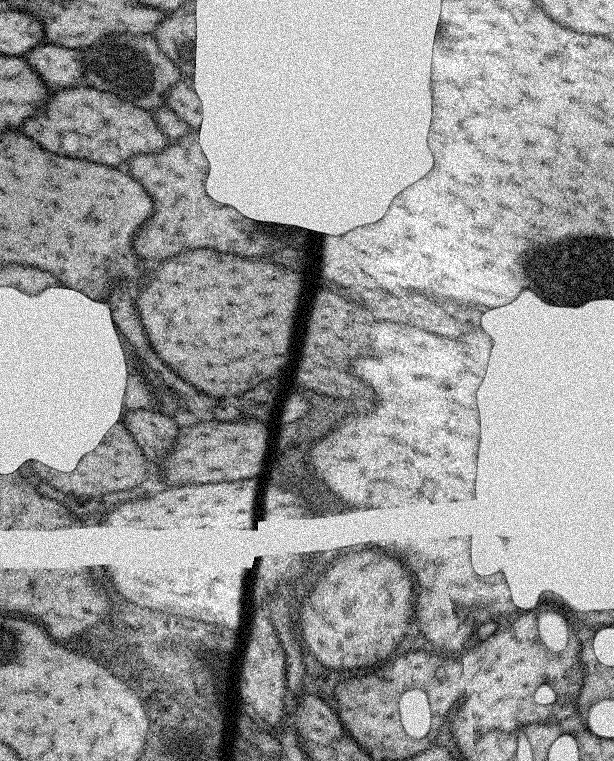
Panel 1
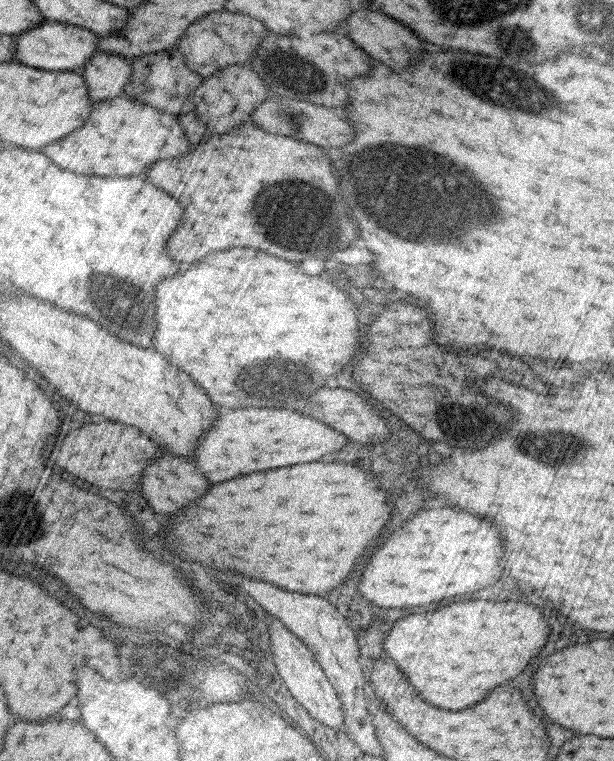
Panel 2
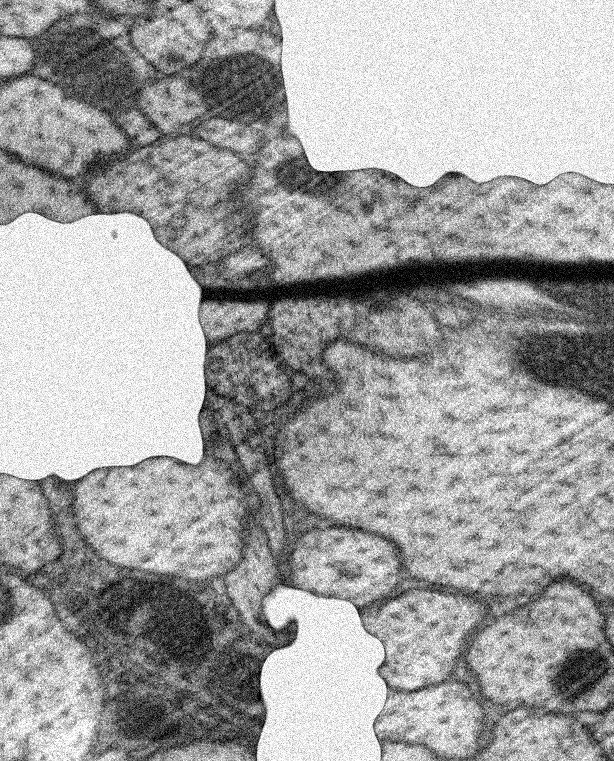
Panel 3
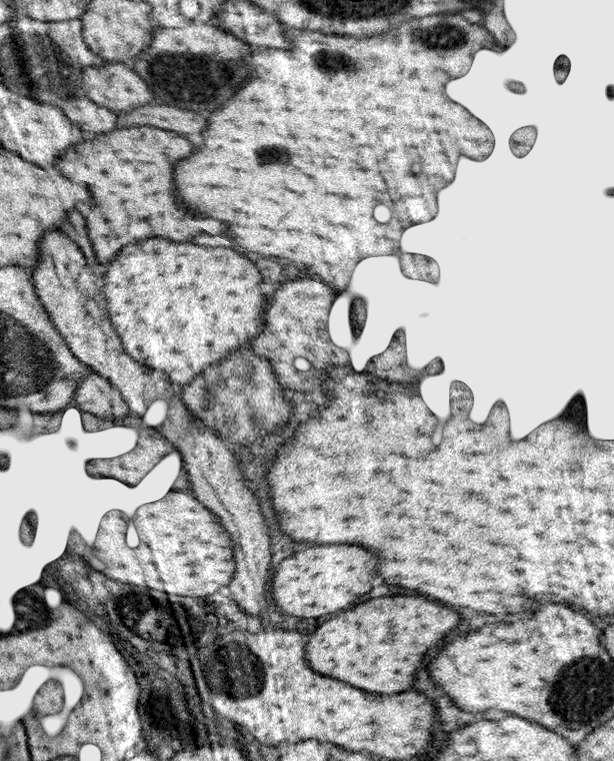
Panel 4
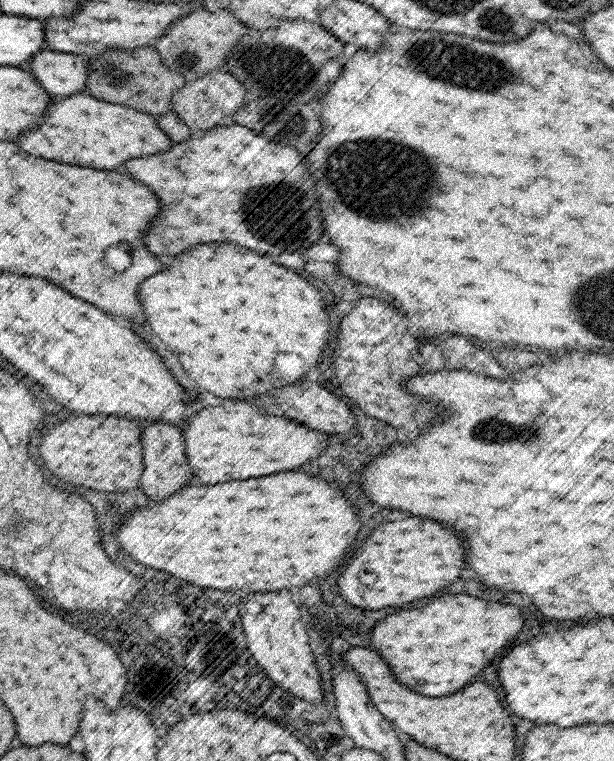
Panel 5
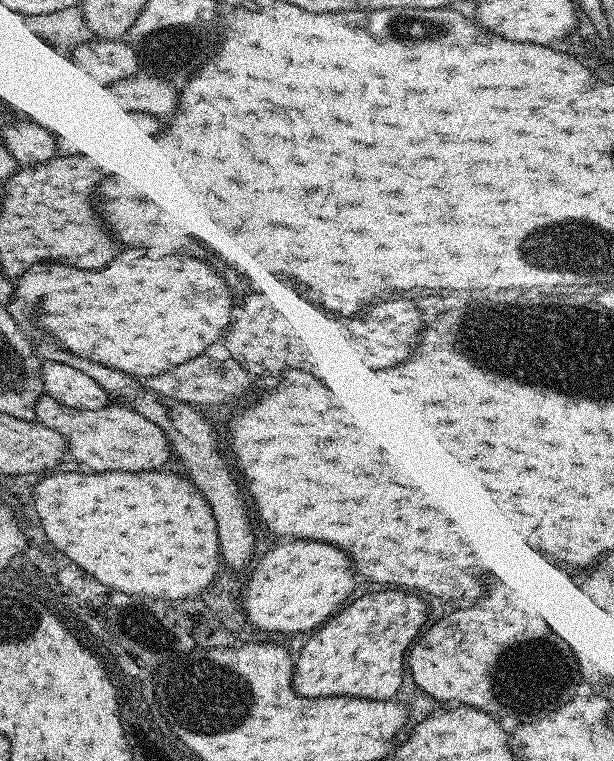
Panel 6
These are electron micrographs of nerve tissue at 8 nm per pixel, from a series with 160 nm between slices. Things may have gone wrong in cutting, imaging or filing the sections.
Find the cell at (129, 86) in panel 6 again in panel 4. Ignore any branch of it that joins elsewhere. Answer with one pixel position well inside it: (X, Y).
(175, 119)

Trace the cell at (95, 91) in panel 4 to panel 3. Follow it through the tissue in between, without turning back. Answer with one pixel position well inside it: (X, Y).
(173, 102)

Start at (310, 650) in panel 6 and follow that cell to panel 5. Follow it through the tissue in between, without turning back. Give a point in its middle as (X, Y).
(435, 649)

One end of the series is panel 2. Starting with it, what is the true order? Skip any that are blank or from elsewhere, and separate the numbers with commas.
2, 5, 1, 3, 4, 6

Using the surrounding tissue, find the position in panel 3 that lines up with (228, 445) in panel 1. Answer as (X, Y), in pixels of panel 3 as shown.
(207, 413)

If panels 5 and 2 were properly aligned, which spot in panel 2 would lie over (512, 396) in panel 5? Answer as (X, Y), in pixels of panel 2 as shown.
(520, 401)

